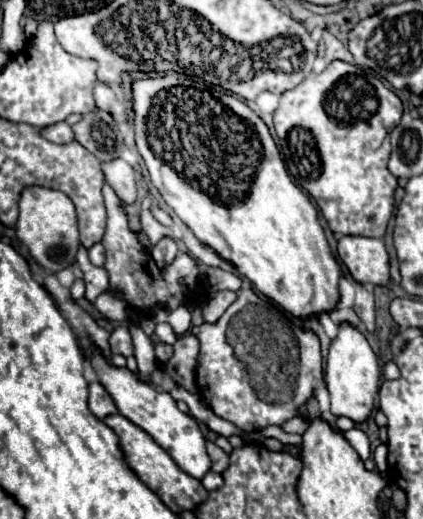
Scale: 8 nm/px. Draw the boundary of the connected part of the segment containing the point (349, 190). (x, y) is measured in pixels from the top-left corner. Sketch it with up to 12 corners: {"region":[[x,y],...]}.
{"region":[[333,61],[273,117],[333,233],[385,235],[403,103]]}

